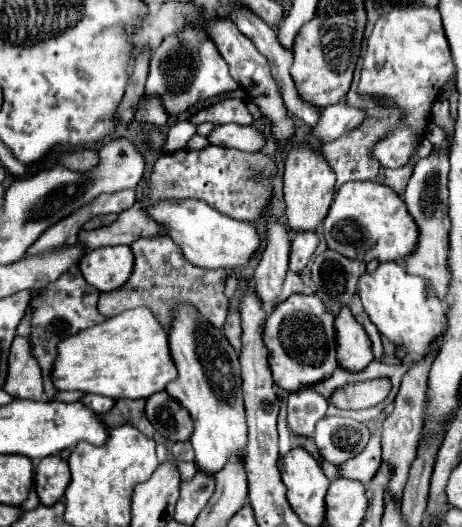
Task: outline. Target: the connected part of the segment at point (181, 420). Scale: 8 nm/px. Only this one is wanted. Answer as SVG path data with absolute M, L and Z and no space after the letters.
M157 392L155 396L149 396L145 404L145 414L161 438L169 442L191 438L193 424L189 412L167 392Z

